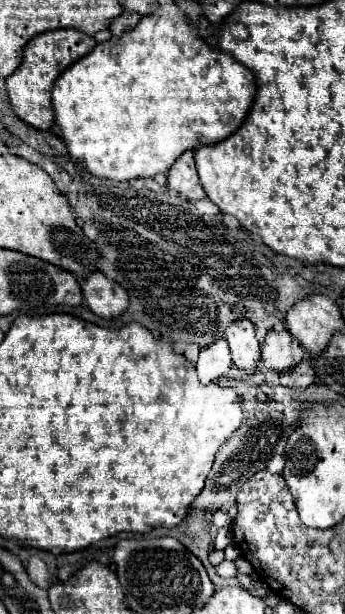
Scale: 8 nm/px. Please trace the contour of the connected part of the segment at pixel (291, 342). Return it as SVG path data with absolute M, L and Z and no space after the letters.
M267 332L265 344L261 348L261 360L267 370L287 372L303 360L303 346L289 332Z

